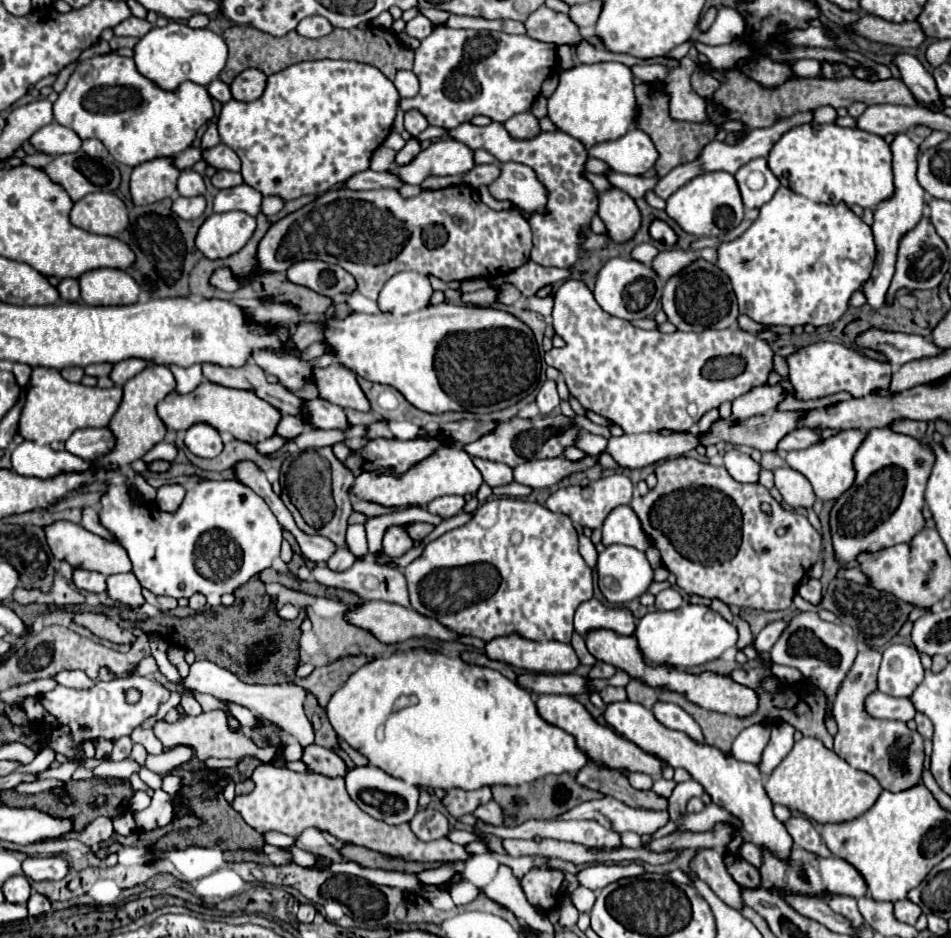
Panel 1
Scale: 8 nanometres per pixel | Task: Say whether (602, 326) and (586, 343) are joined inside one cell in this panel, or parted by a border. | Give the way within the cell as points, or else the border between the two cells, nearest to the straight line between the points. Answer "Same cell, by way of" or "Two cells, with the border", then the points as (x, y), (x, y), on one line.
Same cell, by way of (593, 334)

